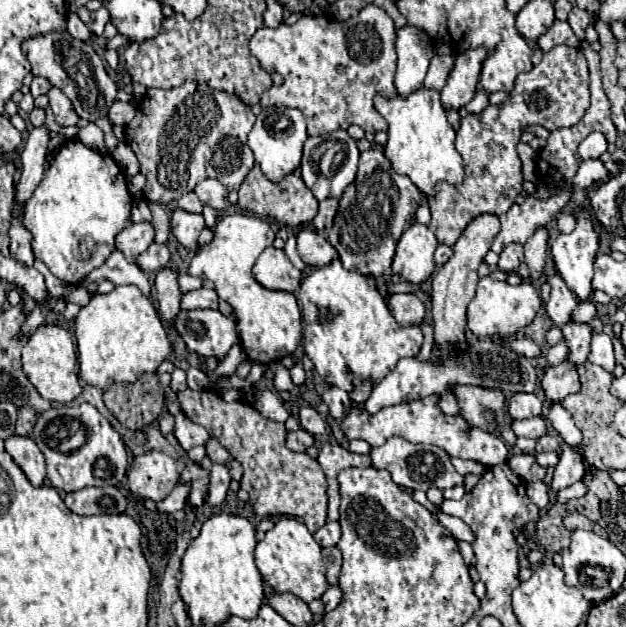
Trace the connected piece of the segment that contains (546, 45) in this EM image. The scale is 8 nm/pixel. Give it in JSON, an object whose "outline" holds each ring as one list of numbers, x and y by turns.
{"outline":[[556,20,556,22,548,28,548,32,538,38,538,48,540,48,542,52,548,52,550,48,554,48,554,46,558,46,558,44,566,44,566,46,578,46,578,44,580,44,580,40,572,34,572,28,570,28,568,22]]}

